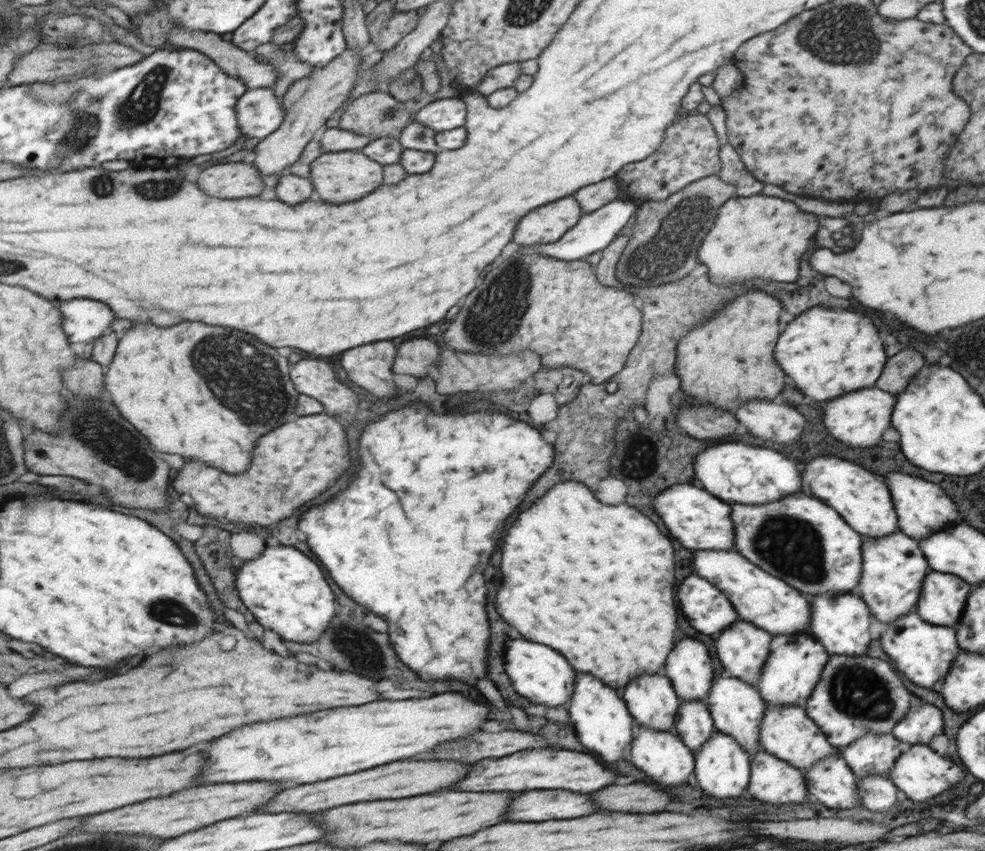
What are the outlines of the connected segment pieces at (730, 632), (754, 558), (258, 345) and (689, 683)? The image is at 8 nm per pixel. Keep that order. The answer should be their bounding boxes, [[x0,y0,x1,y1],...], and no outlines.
[[716,620,773,686],[731,494,864,597],[106,322,302,474],[663,638,714,700]]

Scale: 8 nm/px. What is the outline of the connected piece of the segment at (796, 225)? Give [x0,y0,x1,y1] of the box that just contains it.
[699,194,818,284]

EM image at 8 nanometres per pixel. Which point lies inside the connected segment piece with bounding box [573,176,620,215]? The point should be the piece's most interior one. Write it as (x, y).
(594, 196)

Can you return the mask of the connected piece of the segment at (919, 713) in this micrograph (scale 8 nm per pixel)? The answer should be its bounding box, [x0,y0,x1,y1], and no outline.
[893,704,944,744]

